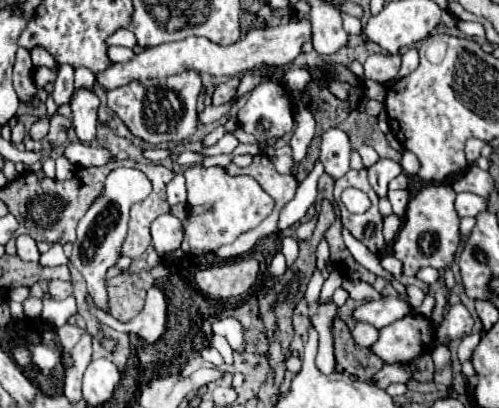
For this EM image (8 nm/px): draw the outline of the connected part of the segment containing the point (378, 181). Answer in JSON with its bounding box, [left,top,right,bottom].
[368,159,402,199]

